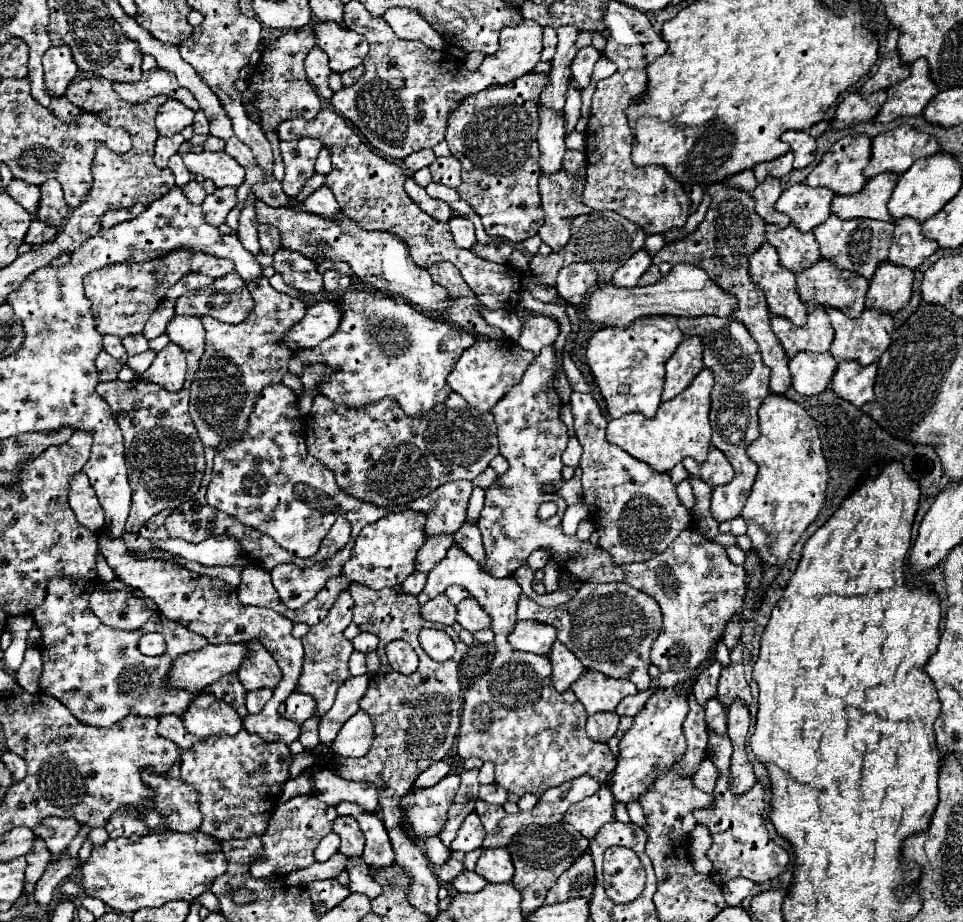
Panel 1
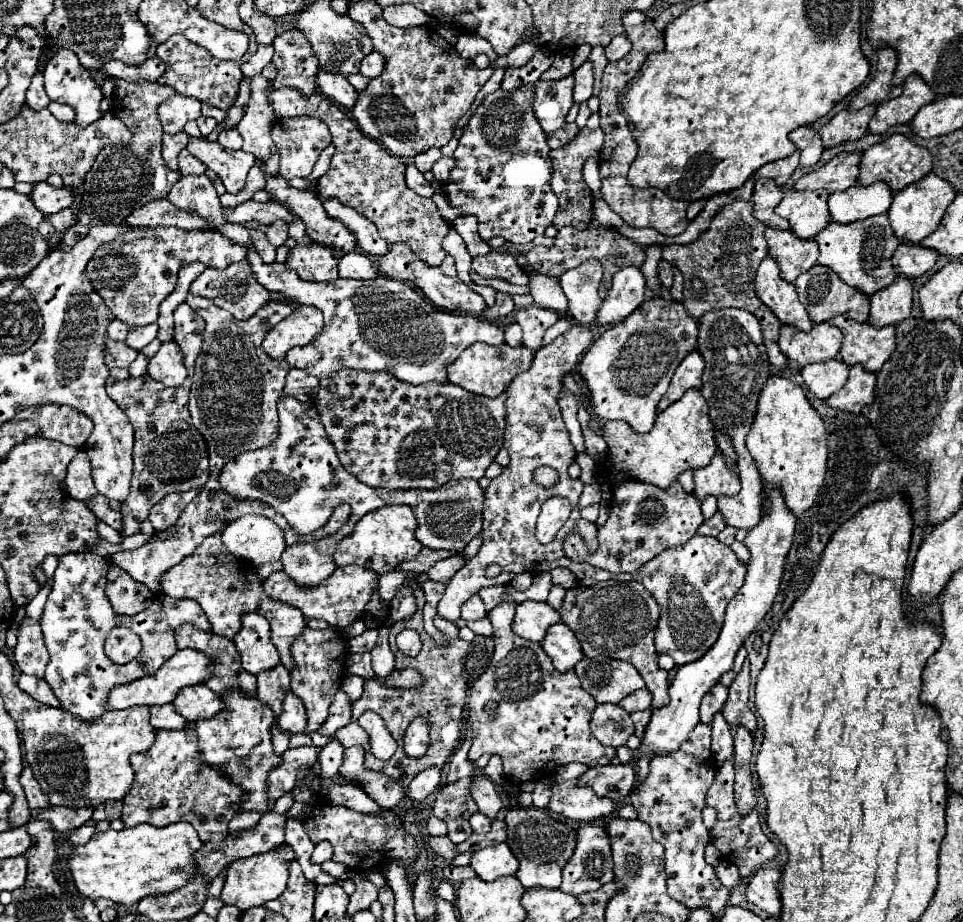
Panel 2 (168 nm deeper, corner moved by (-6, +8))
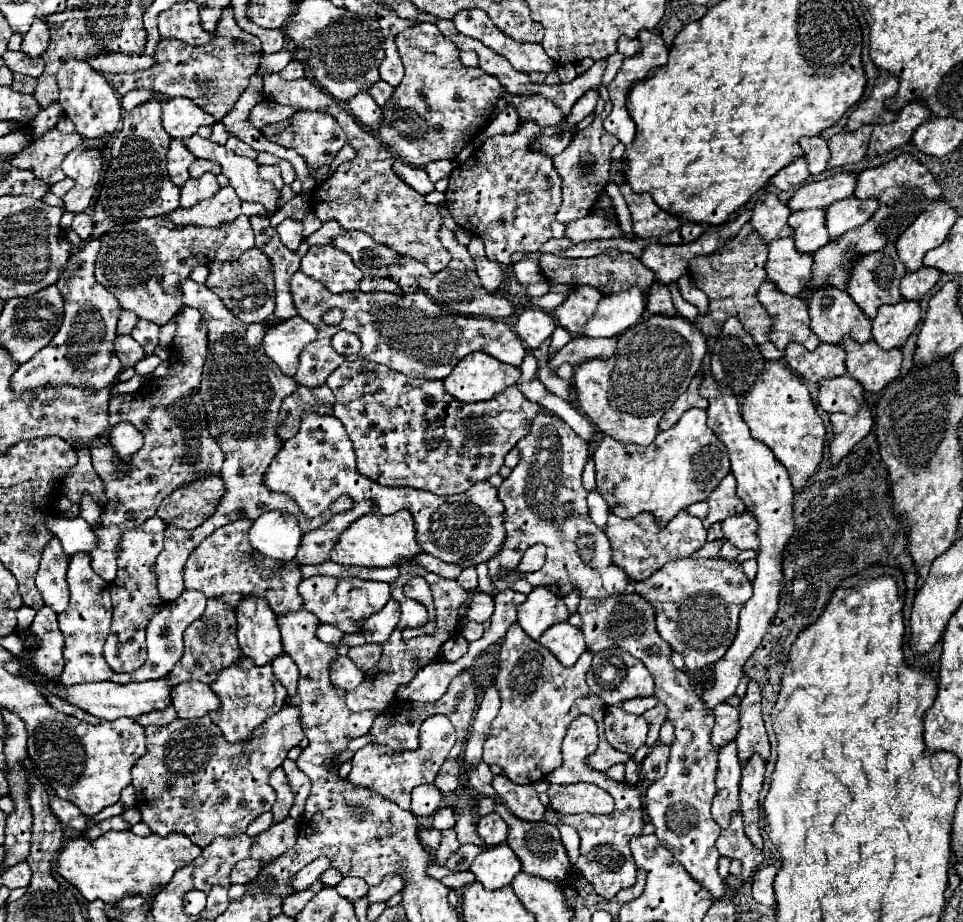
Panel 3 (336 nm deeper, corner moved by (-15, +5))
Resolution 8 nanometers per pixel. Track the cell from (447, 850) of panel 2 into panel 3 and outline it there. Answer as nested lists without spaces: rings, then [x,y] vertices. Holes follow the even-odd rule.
[[[421,829],[419,831],[419,839],[421,839],[421,845],[429,847],[429,849],[437,849],[439,843],[441,843],[441,831],[437,829]]]

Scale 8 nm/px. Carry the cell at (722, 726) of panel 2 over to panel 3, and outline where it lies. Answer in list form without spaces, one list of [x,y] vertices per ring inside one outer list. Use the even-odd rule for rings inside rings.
[[[727,743],[719,751],[719,769],[717,769],[717,795],[713,799],[713,819],[721,829],[727,829],[733,813],[739,811],[739,779],[741,763],[737,759],[735,743]]]

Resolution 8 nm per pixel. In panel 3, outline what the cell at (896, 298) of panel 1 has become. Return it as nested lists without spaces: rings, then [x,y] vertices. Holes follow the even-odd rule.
[[[903,299],[897,305],[883,305],[873,319],[873,341],[877,341],[885,351],[903,347],[907,337],[915,331],[919,319],[917,301]]]

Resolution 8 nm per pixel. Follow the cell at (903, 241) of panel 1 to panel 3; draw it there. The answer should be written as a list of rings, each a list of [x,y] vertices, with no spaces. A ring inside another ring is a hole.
[[[919,269],[917,273],[907,273],[901,279],[901,295],[907,301],[921,301],[931,287],[937,283],[937,279],[941,277],[941,271],[937,269]]]

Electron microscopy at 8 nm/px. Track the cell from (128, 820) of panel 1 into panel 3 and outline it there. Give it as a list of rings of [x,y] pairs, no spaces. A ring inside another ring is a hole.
[[[283,707],[263,721],[251,741],[243,741],[243,745],[229,743],[209,715],[195,721],[175,719],[171,725],[145,729],[147,753],[133,765],[137,809],[143,815],[143,823],[157,835],[183,833],[201,849],[219,835],[243,833],[261,813],[271,811],[275,791],[269,785],[269,775],[305,735],[295,707]],[[175,771],[191,771],[191,775]]]

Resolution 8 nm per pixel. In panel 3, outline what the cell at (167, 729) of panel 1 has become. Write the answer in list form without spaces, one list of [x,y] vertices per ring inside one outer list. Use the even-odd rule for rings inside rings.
[[[169,705],[169,707],[163,709],[163,711],[145,713],[145,715],[135,717],[133,721],[137,721],[137,723],[143,725],[143,727],[147,727],[147,725],[169,725],[173,719],[177,719],[177,713],[175,713],[175,709]]]

